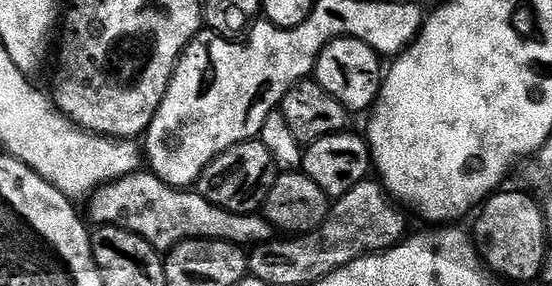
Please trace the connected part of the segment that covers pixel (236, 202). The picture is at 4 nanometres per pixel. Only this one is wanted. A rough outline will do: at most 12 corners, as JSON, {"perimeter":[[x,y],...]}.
{"perimeter":[[248,139],[217,155],[196,184],[225,211],[255,214],[276,178]]}

